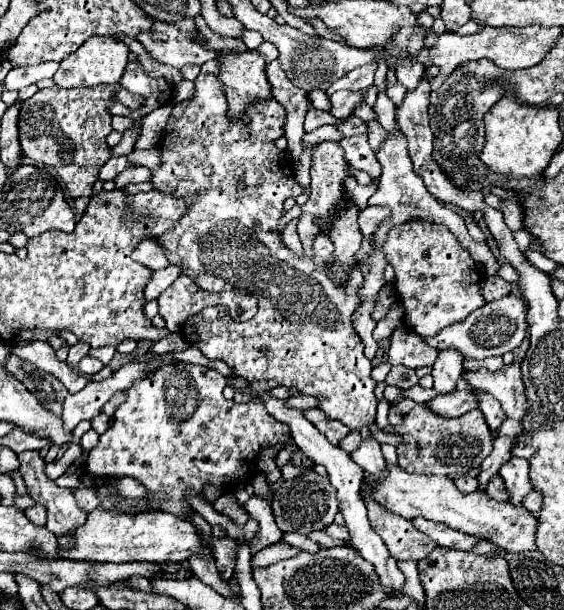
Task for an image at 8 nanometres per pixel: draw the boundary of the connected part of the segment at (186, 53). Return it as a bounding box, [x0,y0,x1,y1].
[137,18,217,68]

